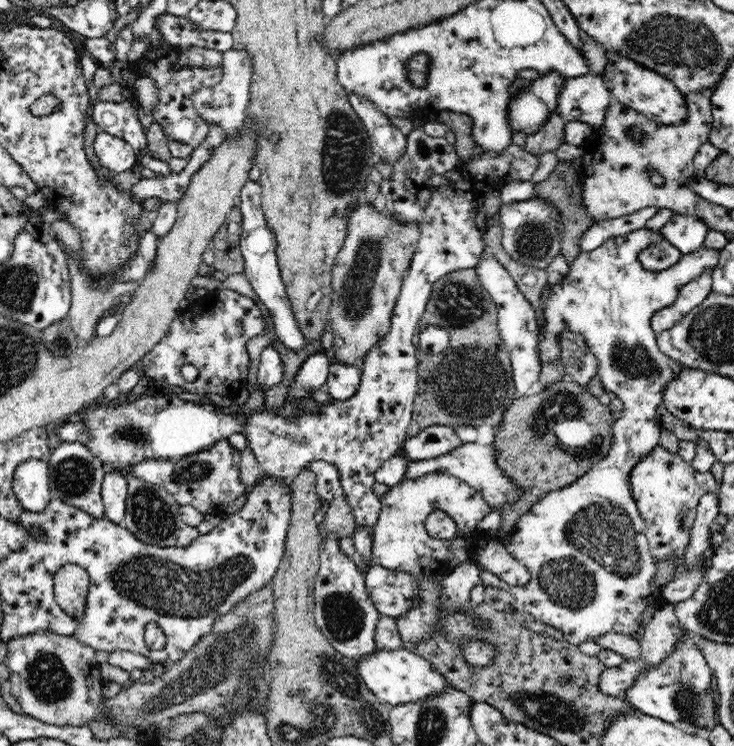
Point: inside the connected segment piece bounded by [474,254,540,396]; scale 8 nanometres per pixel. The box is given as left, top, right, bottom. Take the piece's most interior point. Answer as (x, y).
(516, 322)

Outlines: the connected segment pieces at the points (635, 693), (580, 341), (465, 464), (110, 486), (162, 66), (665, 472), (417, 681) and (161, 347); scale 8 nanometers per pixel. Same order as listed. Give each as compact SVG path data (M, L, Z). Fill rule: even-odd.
M682 626L681 635L675 647L664 662L644 669L622 697L626 698L636 711L654 718L661 718L664 722L686 720L686 708L678 705L678 694L684 689L690 689L692 693L703 693L708 690L712 682L713 672L707 665L703 652L696 647L697 643L698 636Z
M562 332L558 342L561 350L560 360L565 365L566 377L587 389L588 382L598 372L598 359L580 334Z
M476 441L463 443L462 446L456 446L454 450L448 451L448 454L443 454L436 458L419 461L409 459L404 481L420 478L424 474L446 473L460 479L480 493L480 496L484 497L484 501L488 502L492 508L496 510L507 509L510 505L514 505L516 501L520 500L523 487L515 486L515 482L512 482L502 467L498 465L498 456L499 451L495 450L493 443L490 445L482 445Z
M115 470L105 474L101 484L101 499L105 518L120 524L125 517L127 505L127 477L125 472Z
M154 22L154 28L152 28L152 35L150 37L150 40L151 40L151 46L149 47L149 50L147 51L146 56L144 56L144 58L142 60L138 60L138 62L135 62L134 64L130 65L130 71L134 72L137 75L137 78L140 75L148 75L148 76L152 77L152 79L154 79L154 83L156 83L156 87L158 87L158 93L160 93L160 96L158 96L158 104L156 104L156 108L154 108L154 110L152 110L152 119L154 119L154 122L158 123L163 128L164 132L166 133L166 136L169 138L170 141L183 142L184 144L188 144L188 146L191 146L193 149L195 149L197 146L200 146L200 144L202 144L204 142L204 139L208 136L210 123L208 123L208 121L205 121L204 119L202 119L202 116L200 116L200 114L198 114L198 111L194 110L194 104L192 103L190 96L192 96L192 94L196 94L196 91L200 90L200 88L210 88L210 86L216 86L216 84L218 84L221 81L221 78L223 77L223 69L222 68L204 68L204 67L200 67L200 68L198 68L198 67L192 67L192 68L178 67L178 65L176 65L176 60L178 60L178 56L180 56L180 49L175 48L174 46L169 46L169 44L167 44L167 42L165 42L165 44L163 44L161 42L159 30L157 30L157 28L155 28L155 22Z
M659 444L632 467L629 481L637 509L645 522L650 556L658 564L662 560L668 560L670 556L676 556L674 580L662 587L662 596L667 604L684 602L696 592L698 584L707 576L706 570L711 565L709 557L708 566L704 566L700 572L684 572L684 567L688 567L686 550L691 542L691 528L697 515L697 506L704 494L716 490L717 480L710 471L702 473L694 470L691 463L686 462L678 453L670 453Z
M404 647L396 650L376 649L372 654L356 659L355 665L364 684L382 702L392 706L427 700L428 697L443 693L443 688L450 685L430 661Z
M212 290L206 296L196 300L196 304L191 302L188 310L180 311L177 318L174 318L168 333L158 344L142 358L145 376L150 378L154 386L163 389L165 386L178 386L184 392L197 393L206 396L209 393L222 395L234 400L238 393L247 388L246 376L248 376L248 352L246 344L252 338L260 336L260 332L266 328L262 312L252 299L238 294L232 290ZM184 364L192 364L198 369L198 375L192 382L187 382L180 373L180 368Z

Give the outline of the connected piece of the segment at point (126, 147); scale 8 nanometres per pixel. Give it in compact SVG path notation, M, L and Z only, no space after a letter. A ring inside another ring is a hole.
M99 130L93 146L100 164L108 170L124 172L137 164L137 153L132 145L116 135Z

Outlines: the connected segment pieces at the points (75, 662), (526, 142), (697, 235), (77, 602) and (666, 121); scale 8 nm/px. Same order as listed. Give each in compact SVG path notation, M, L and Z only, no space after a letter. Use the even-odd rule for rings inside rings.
M46 630L18 635L16 638L10 638L6 644L8 654L3 663L9 670L12 694L19 702L24 715L62 727L88 725L88 722L92 722L98 715L104 714L102 686L105 681L100 675L100 664L92 647L83 644L74 636L62 636Z
M557 112L550 113L548 122L545 122L535 133L528 135L516 132L513 135L513 143L539 158L544 152L555 151L563 141L566 123L567 121Z
M676 214L658 231L672 246L678 248L682 255L690 255L704 246L703 242L708 230L702 218L695 215Z
M64 564L53 576L54 600L78 621L85 615L88 588L89 574L78 564Z
M608 53L607 58L608 62L606 62L604 72L601 72L600 76L614 100L624 103L636 110L637 113L643 114L661 125L683 124L683 120L688 118L688 107L684 94L673 82L664 78L664 75L646 69L630 58L621 57L620 54Z

